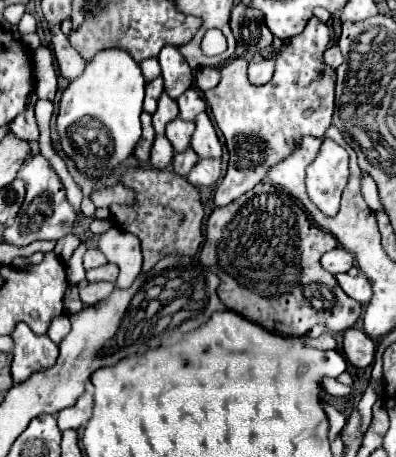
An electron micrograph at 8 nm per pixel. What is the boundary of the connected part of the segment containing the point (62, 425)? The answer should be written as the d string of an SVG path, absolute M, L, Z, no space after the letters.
M85 392L75 406L65 408L57 414L57 422L59 422L59 430L79 430L93 414L93 396L89 392Z

